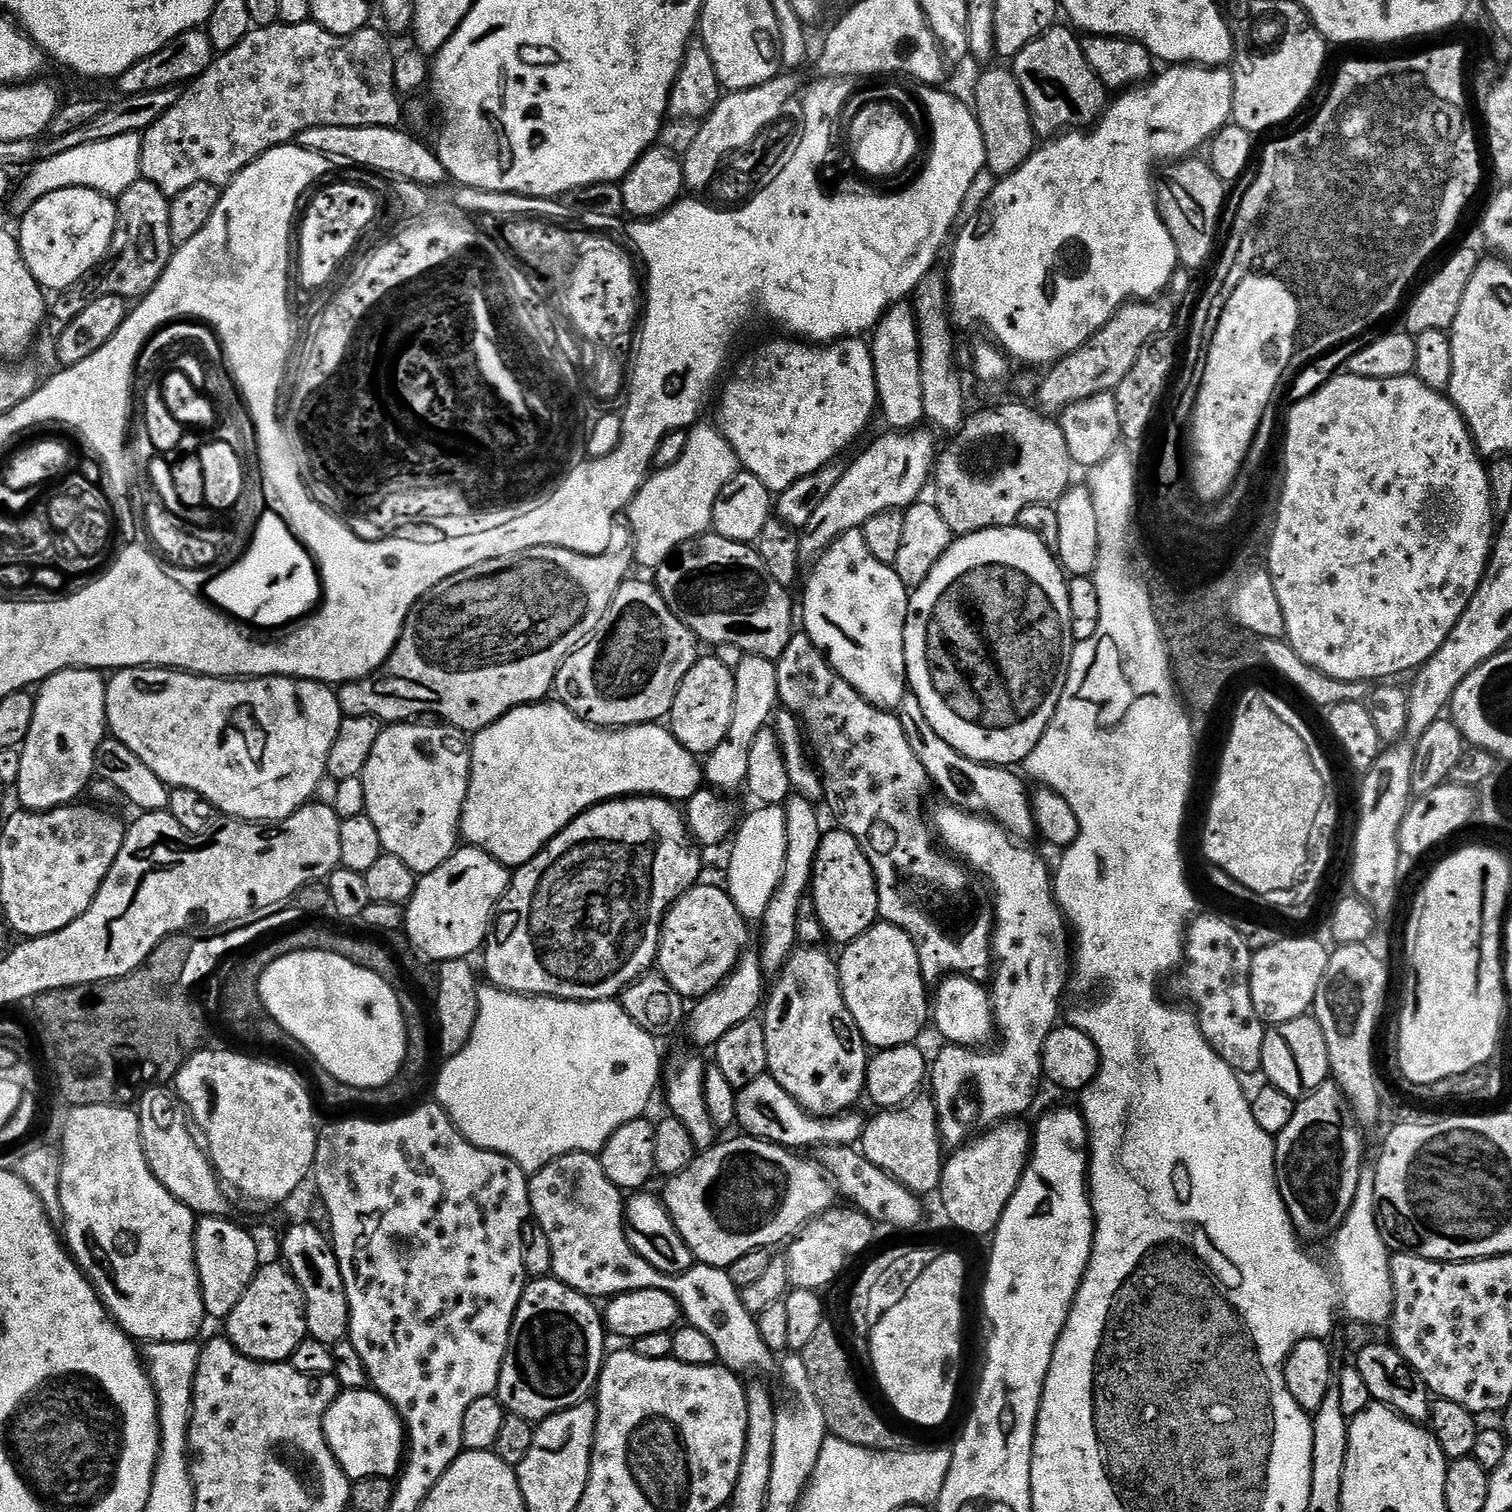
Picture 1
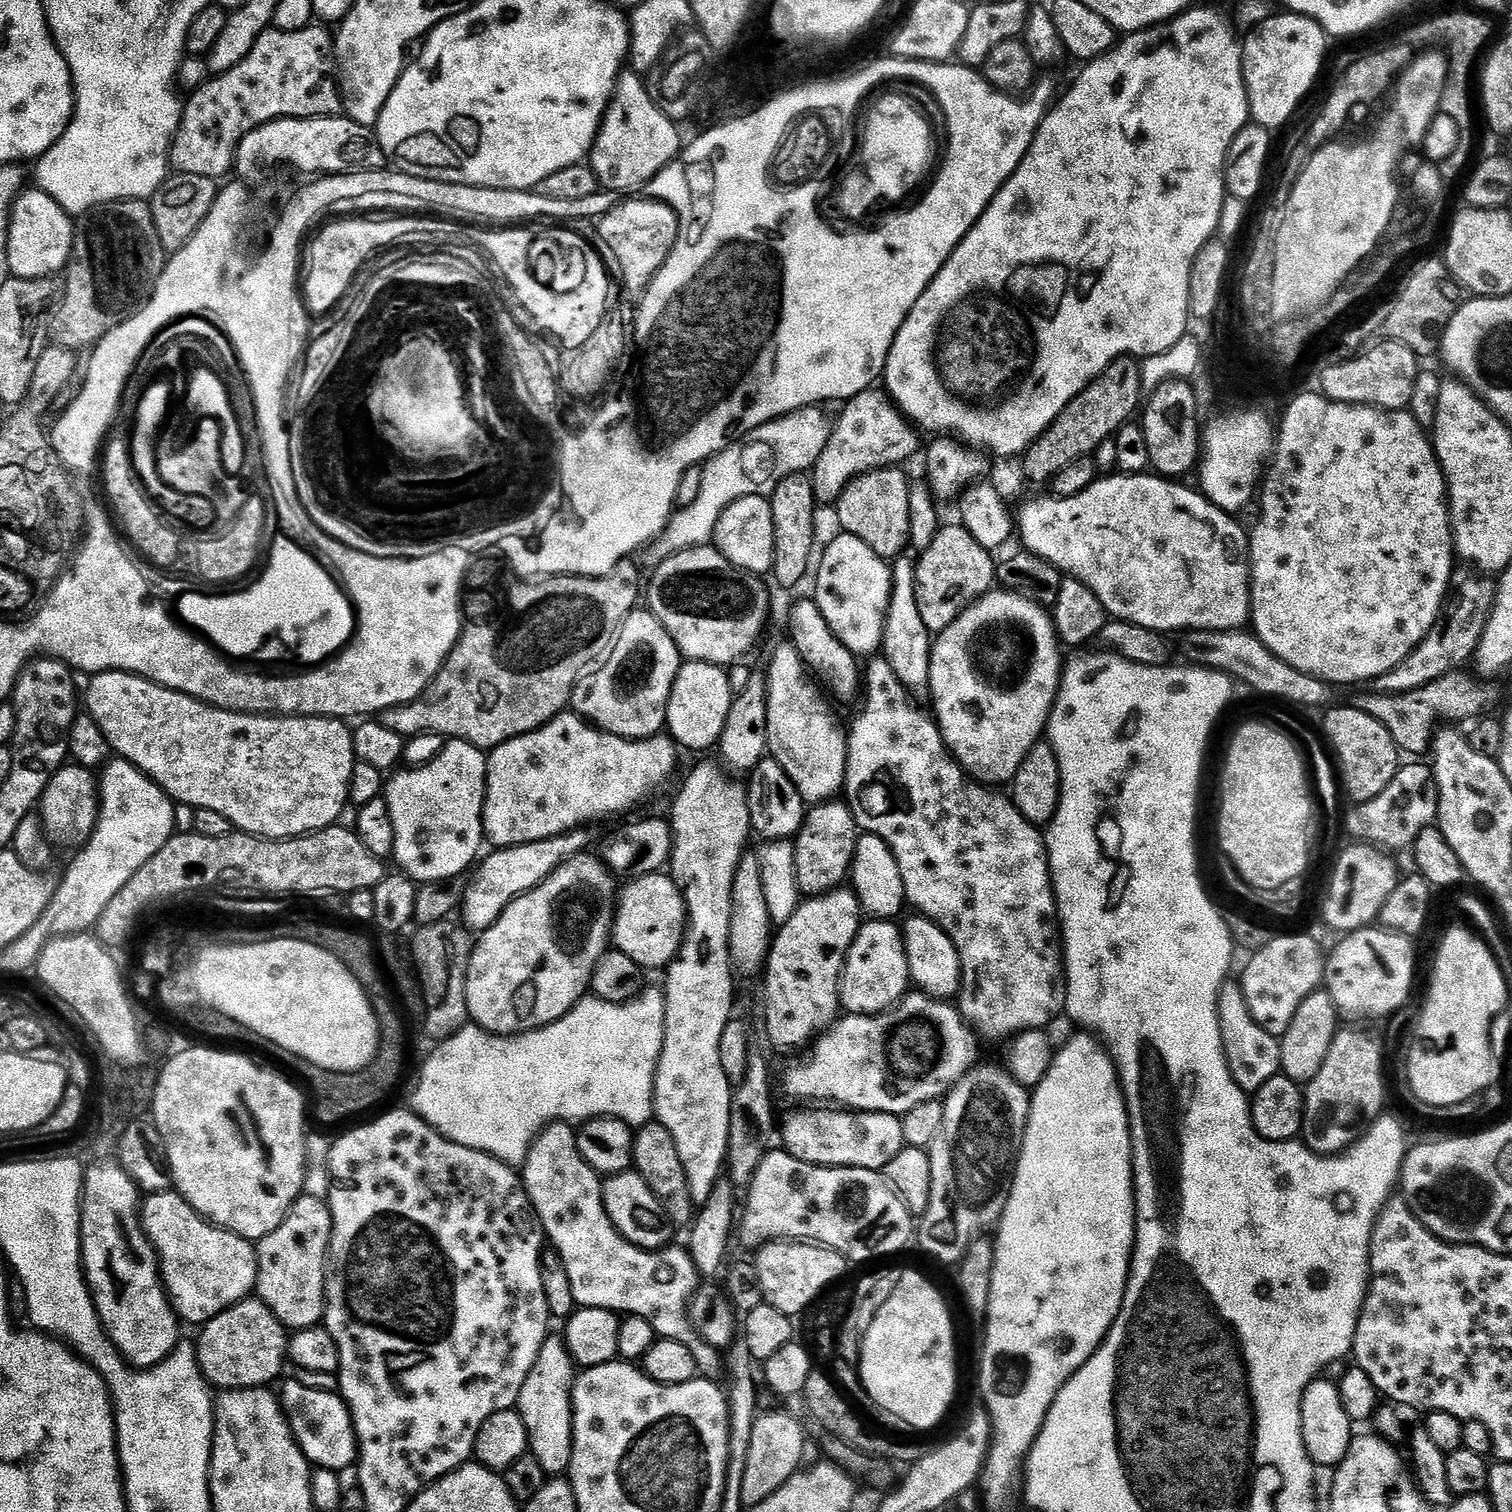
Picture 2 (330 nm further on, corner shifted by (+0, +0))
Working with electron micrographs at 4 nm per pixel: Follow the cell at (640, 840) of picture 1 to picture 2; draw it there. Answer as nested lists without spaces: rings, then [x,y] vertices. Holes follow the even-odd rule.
[[[588,855],[572,856],[569,860],[559,864],[537,888],[531,888],[528,892],[523,892],[518,899],[512,900],[510,906],[506,906],[506,910],[498,918],[498,922],[494,922],[494,926],[490,926],[485,932],[479,933],[466,974],[468,1018],[475,1027],[485,1028],[495,1036],[519,1036],[522,1032],[534,1032],[537,1028],[544,1028],[548,1024],[553,1024],[555,1020],[562,1019],[575,1004],[585,999],[592,983],[594,966],[598,964],[598,958],[610,948],[610,933],[614,923],[614,897],[618,892],[618,884],[612,873],[604,867],[595,855],[592,855],[593,857]]]

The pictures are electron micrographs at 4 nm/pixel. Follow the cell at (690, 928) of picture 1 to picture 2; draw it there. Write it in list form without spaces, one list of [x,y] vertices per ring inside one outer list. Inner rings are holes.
[[[660,872],[629,879],[625,884],[628,885],[619,889],[618,903],[614,908],[611,943],[615,951],[626,954],[626,958],[634,958],[634,962],[642,970],[667,969],[676,959],[680,943],[684,941],[684,895],[680,893],[680,888],[671,875]]]

